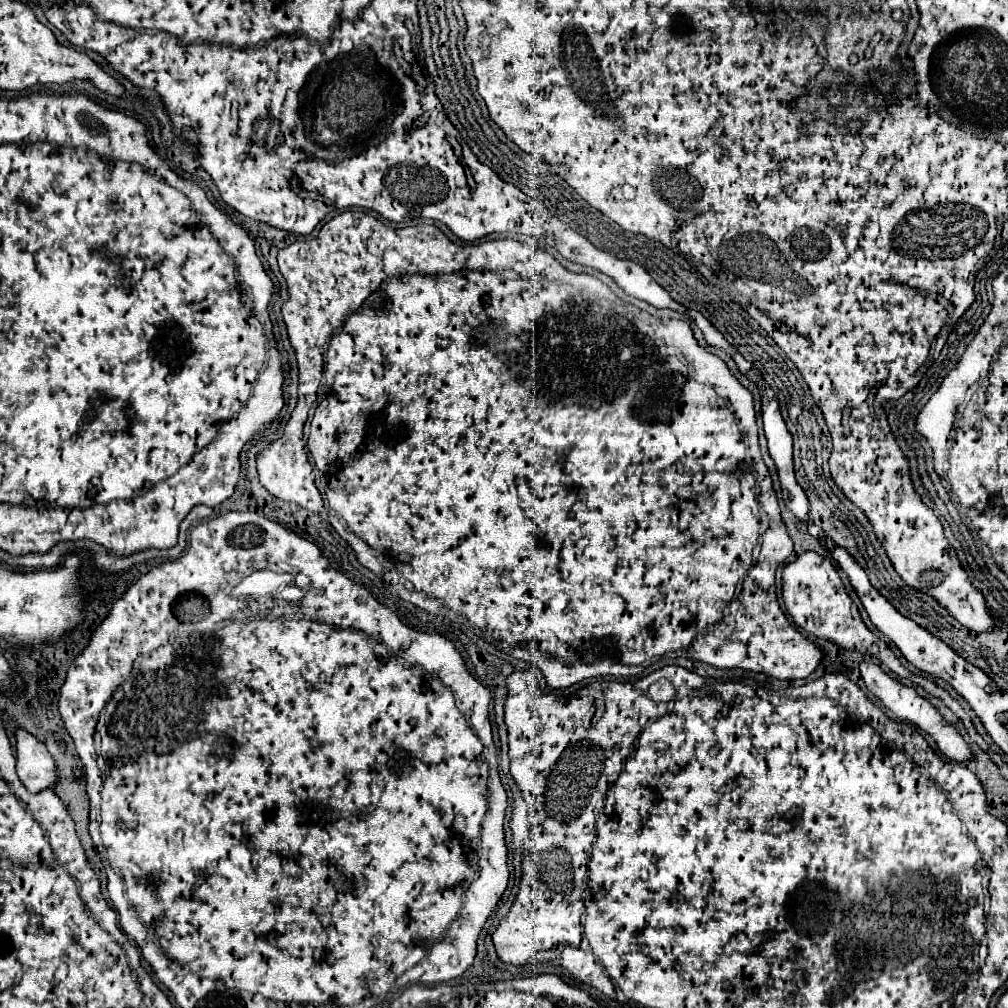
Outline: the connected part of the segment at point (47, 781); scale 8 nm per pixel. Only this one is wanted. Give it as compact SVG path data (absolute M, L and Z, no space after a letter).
M22 728L16 730L16 772L32 794L46 788L54 790L60 780L46 746Z

